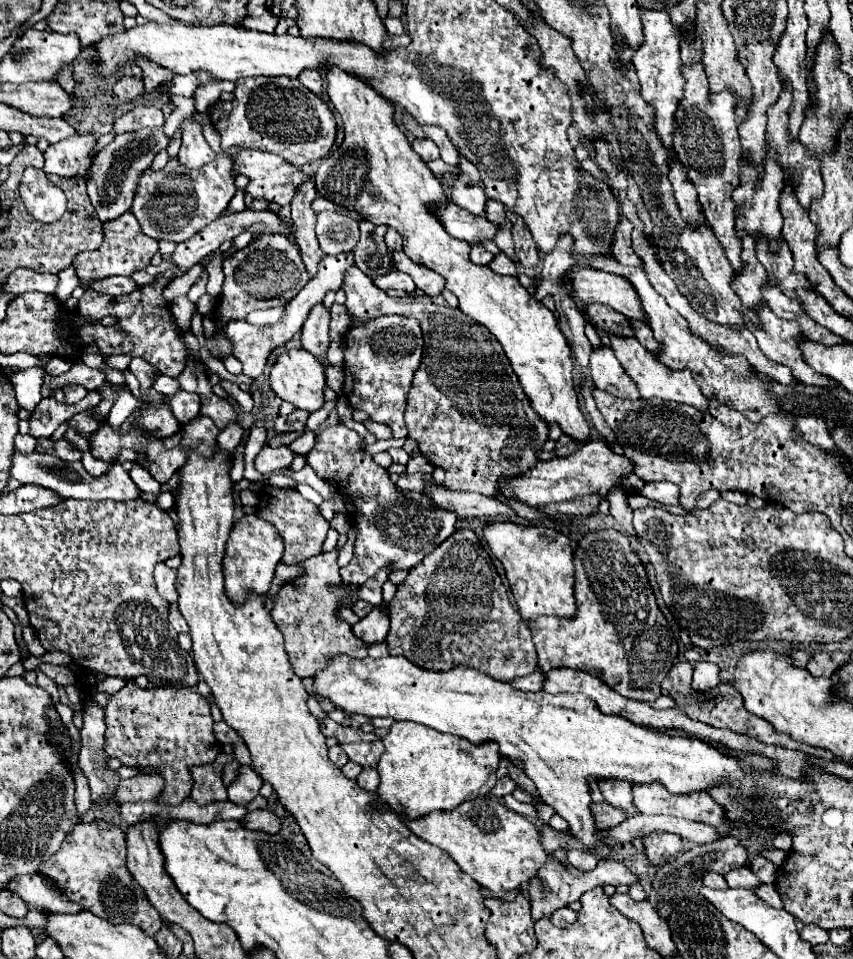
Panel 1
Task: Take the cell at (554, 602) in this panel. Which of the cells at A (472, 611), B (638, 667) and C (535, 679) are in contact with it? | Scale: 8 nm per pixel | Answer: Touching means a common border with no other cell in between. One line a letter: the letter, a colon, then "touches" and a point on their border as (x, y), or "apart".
A: touches (521, 617)
B: touches (574, 595)
C: apart

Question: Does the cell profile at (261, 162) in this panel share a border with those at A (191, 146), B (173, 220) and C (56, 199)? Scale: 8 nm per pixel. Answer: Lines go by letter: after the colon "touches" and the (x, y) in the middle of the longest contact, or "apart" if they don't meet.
A: apart
B: touches (232, 164)
C: apart

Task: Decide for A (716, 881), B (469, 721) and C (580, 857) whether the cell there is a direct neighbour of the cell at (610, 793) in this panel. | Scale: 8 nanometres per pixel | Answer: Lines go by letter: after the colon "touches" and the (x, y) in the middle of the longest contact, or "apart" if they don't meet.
A: apart
B: touches (614, 778)
C: apart

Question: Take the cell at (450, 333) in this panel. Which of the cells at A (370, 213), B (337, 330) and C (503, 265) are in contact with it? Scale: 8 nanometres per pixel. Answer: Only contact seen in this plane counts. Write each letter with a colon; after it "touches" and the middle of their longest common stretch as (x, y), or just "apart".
A: touches (508, 360)
B: touches (347, 314)
C: apart

